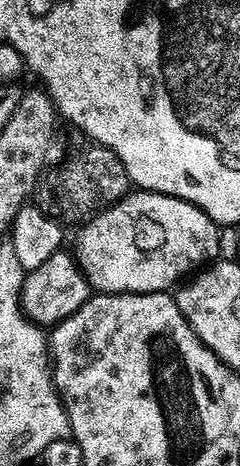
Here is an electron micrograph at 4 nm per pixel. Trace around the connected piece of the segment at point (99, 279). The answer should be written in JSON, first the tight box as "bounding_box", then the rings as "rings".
{"bounding_box":[75,191,219,294],"rings":[[[130,191],[120,200],[90,215],[78,228],[81,229],[77,232],[75,263],[81,275],[101,294],[165,292],[186,274],[216,261],[219,256],[219,226],[215,221],[202,208],[180,200],[178,196],[165,196],[162,192]]]}

